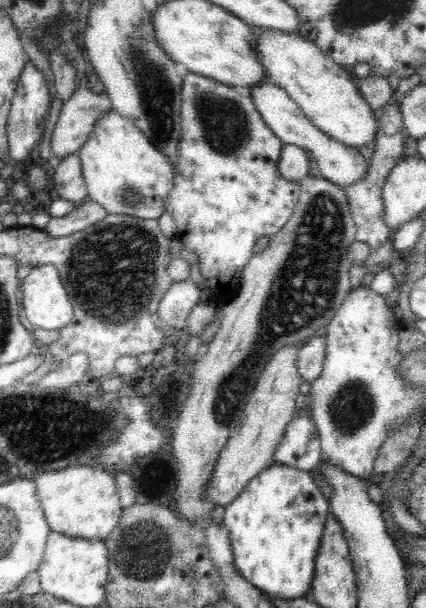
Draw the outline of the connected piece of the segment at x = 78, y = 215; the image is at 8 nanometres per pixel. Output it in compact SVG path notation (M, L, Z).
M86 200L66 216L52 217L46 227L47 235L63 237L92 226L98 221L103 221L108 213L93 200Z

